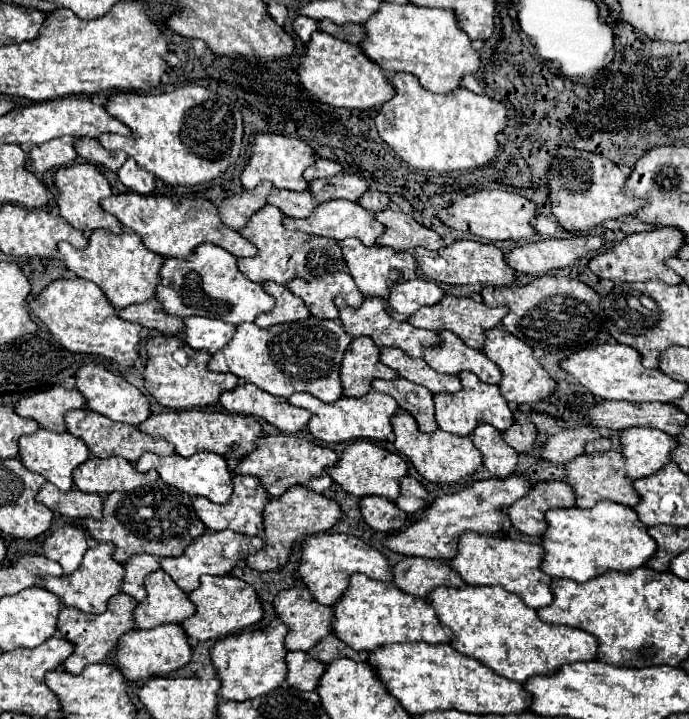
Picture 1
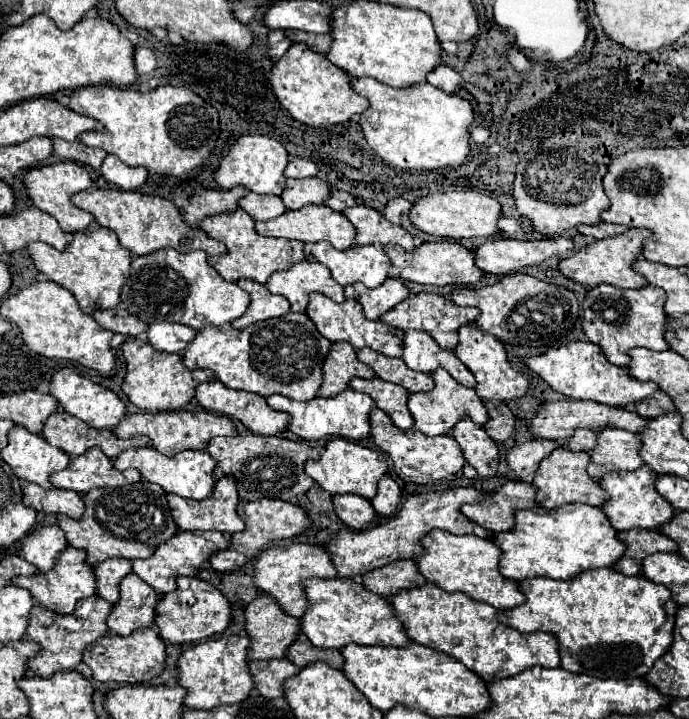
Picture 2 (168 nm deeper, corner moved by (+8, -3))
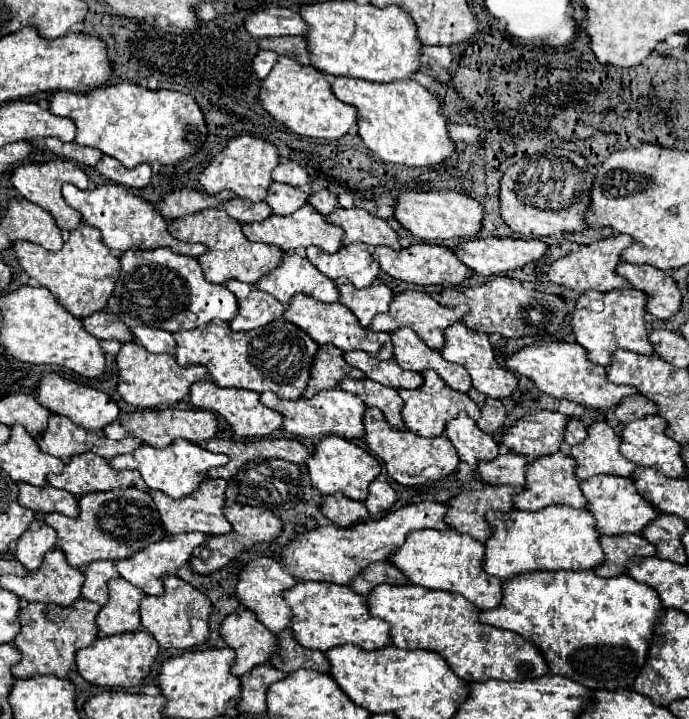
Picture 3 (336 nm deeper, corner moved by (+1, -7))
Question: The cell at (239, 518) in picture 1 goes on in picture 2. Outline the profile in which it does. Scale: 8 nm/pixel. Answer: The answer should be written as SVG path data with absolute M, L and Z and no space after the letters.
M223 477L215 483L215 489L213 489L213 495L205 501L193 501L193 499L185 499L185 497L179 497L179 495L167 495L169 499L169 507L171 507L171 513L175 517L175 523L179 525L179 529L183 531L199 531L199 529L213 529L213 531L221 531L221 533L239 533L245 529L245 523L243 519L239 517L237 513L237 505L241 503L239 499L239 493L237 493L237 485L235 485L235 479L233 477Z

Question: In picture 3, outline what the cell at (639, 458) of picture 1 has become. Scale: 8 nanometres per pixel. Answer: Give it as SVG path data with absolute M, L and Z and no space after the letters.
M602 421L592 423L588 427L586 441L570 447L570 457L576 459L576 477L580 481L600 473L630 477L636 465L622 457L618 443L620 437L614 435L612 427Z

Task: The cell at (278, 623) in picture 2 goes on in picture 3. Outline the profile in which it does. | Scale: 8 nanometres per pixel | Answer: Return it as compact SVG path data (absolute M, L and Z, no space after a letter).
M242 605L220 623L218 631L226 645L236 653L232 665L232 673L236 677L248 673L256 665L268 663L270 655L276 651L276 637Z

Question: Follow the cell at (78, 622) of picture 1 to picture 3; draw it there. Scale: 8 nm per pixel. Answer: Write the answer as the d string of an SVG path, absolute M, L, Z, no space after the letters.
M78 599L70 609L58 607L58 605L46 605L46 603L22 603L18 611L18 623L20 633L14 637L14 647L20 649L22 659L10 669L16 679L22 677L34 677L34 675L54 675L60 679L66 679L70 669L74 667L76 651L82 647L88 647L96 637L96 613L100 605Z

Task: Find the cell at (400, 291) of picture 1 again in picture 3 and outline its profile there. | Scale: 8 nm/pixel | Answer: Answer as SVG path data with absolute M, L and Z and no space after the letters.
M342 277L334 283L340 291L340 303L356 315L356 319L362 327L366 327L374 315L386 313L390 301L394 297L390 287L386 287L384 283L374 283L366 289L356 289L350 281L346 281Z

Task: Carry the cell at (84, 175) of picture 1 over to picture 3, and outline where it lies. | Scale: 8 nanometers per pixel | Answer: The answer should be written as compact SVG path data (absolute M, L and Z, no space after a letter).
M54 159L54 161L46 161L46 163L22 163L22 165L18 165L12 171L10 181L12 181L12 185L16 187L16 191L24 199L28 199L30 203L34 203L34 205L42 207L44 211L48 211L54 217L54 221L56 221L56 225L60 229L72 231L74 227L80 225L80 221L82 221L80 213L76 213L74 209L70 209L66 205L66 201L62 197L62 191L60 191L62 183L66 183L66 181L74 183L81 190L86 190L86 187L88 187L88 177L72 161L68 161L68 159Z

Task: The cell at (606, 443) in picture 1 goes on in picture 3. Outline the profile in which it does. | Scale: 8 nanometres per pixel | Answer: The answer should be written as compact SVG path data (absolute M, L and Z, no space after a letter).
M570 417L570 425L566 425L566 433L564 433L564 441L568 445L578 445L582 443L586 437L586 427L578 417Z

